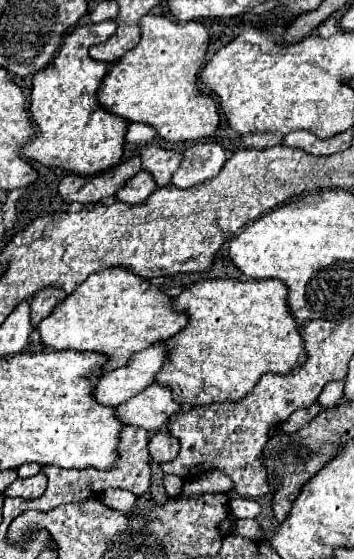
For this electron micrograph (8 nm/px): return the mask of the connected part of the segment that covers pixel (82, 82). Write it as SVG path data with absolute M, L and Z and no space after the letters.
M107 19L97 25L91 23L75 27L65 35L51 67L33 77L29 109L37 125L37 135L23 147L25 157L47 167L63 167L75 175L97 175L121 161L129 121L101 107L97 89L111 65L89 55L89 47L105 43L115 33L115 23L117 21Z

